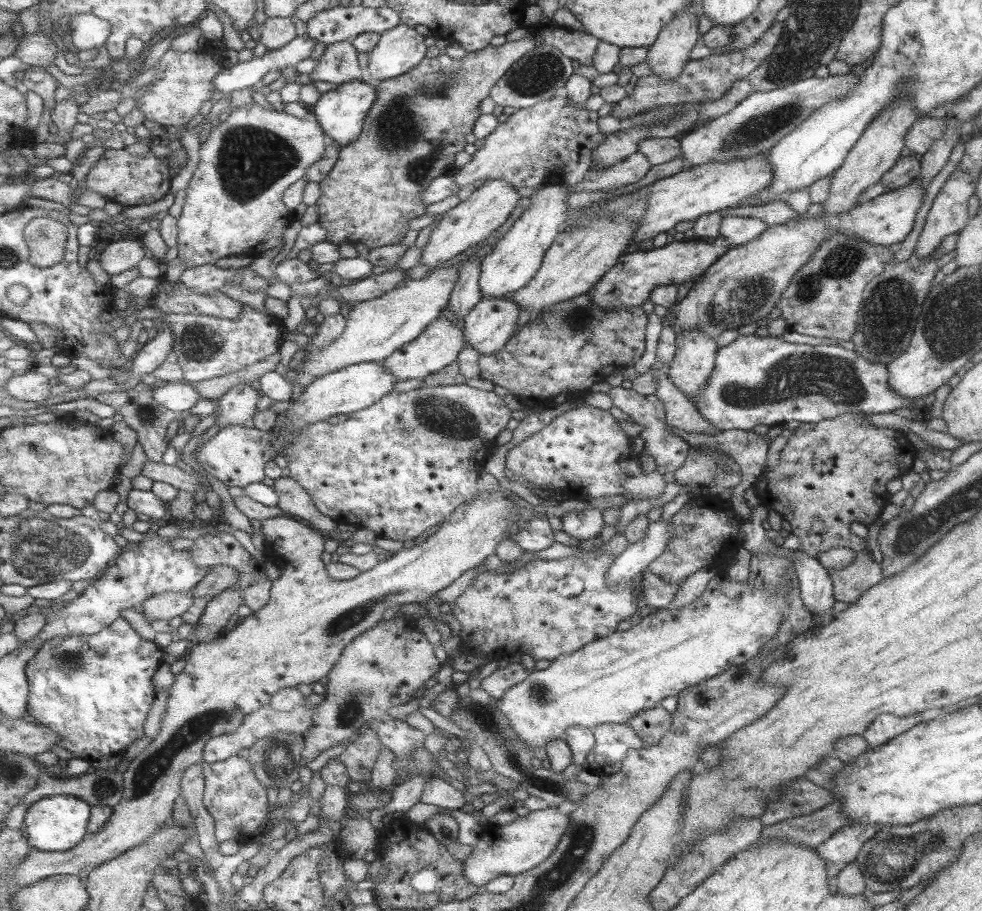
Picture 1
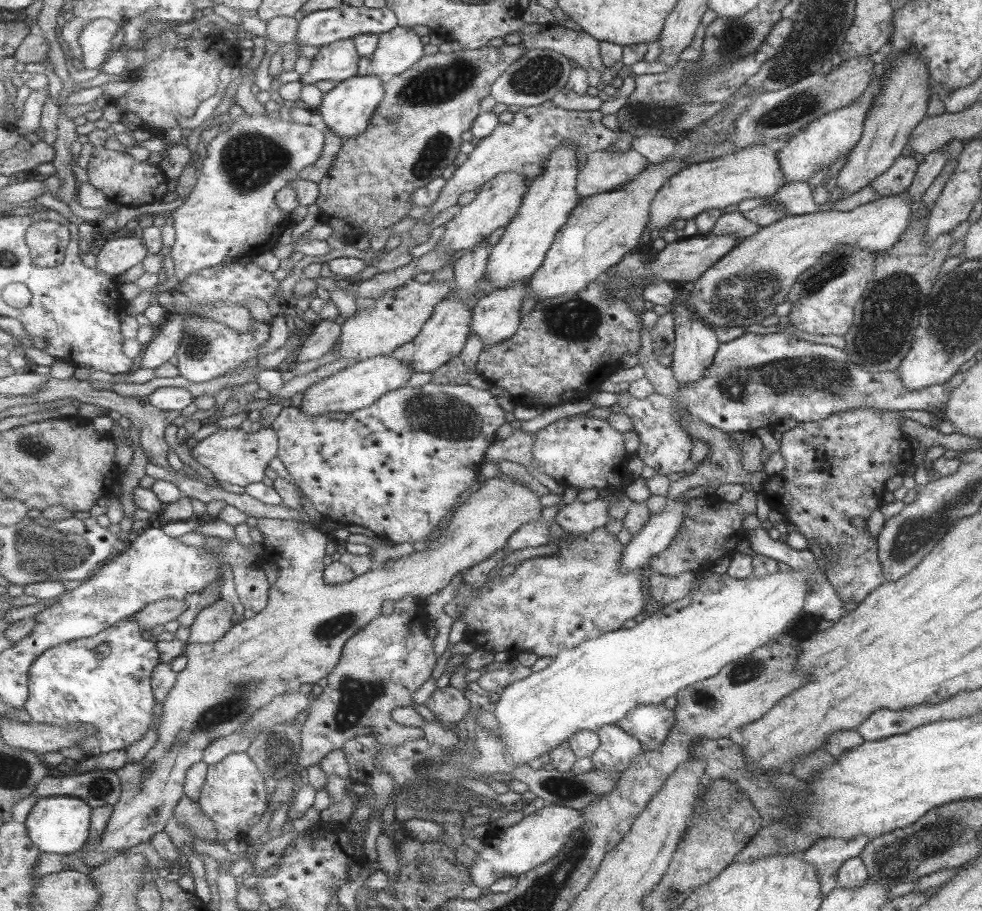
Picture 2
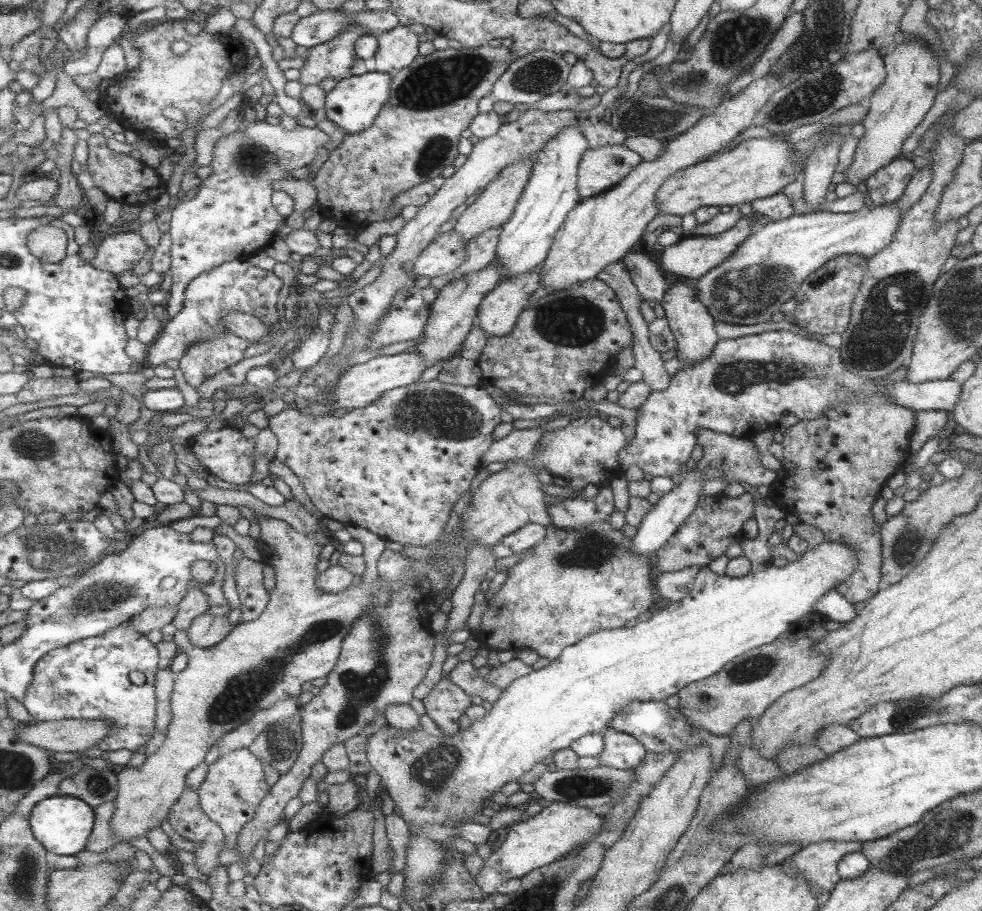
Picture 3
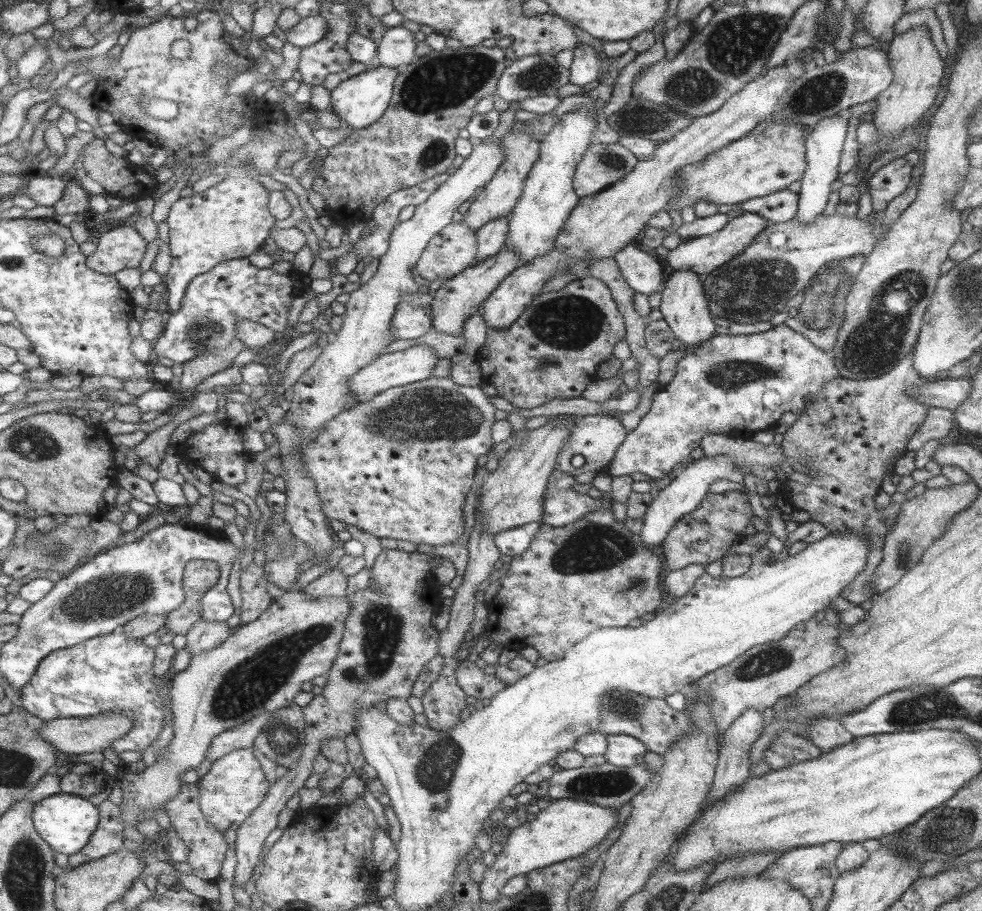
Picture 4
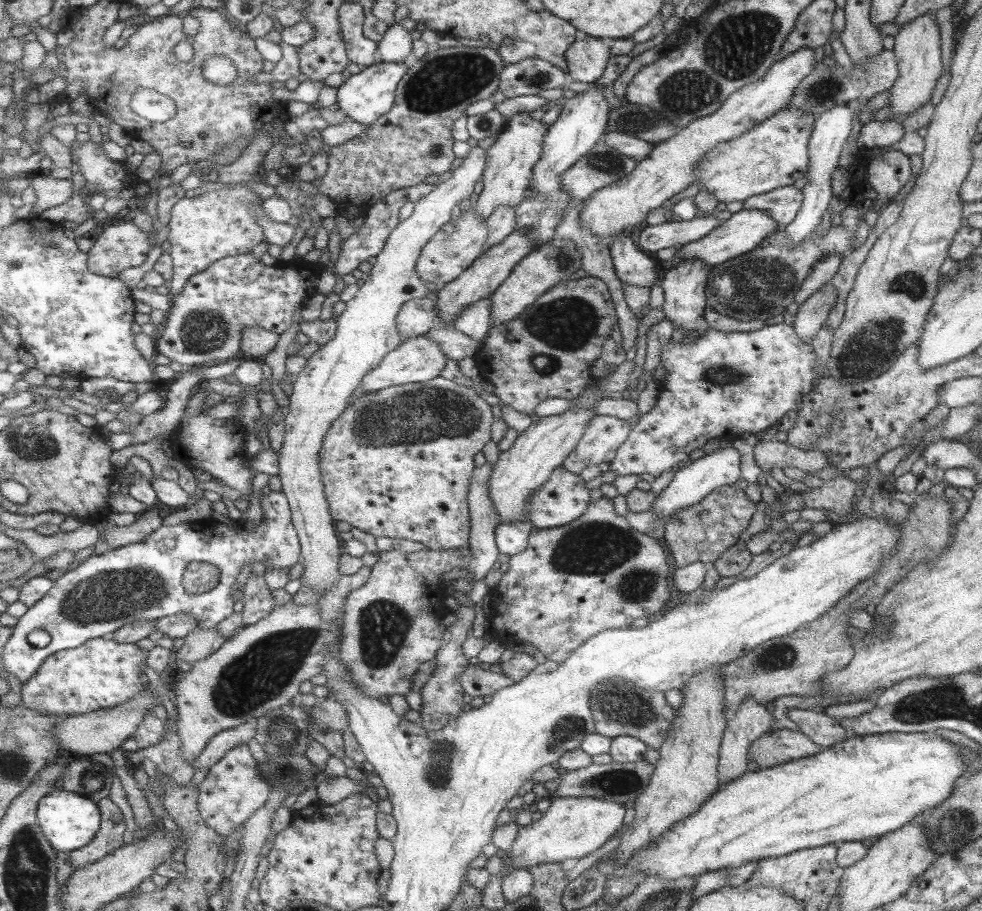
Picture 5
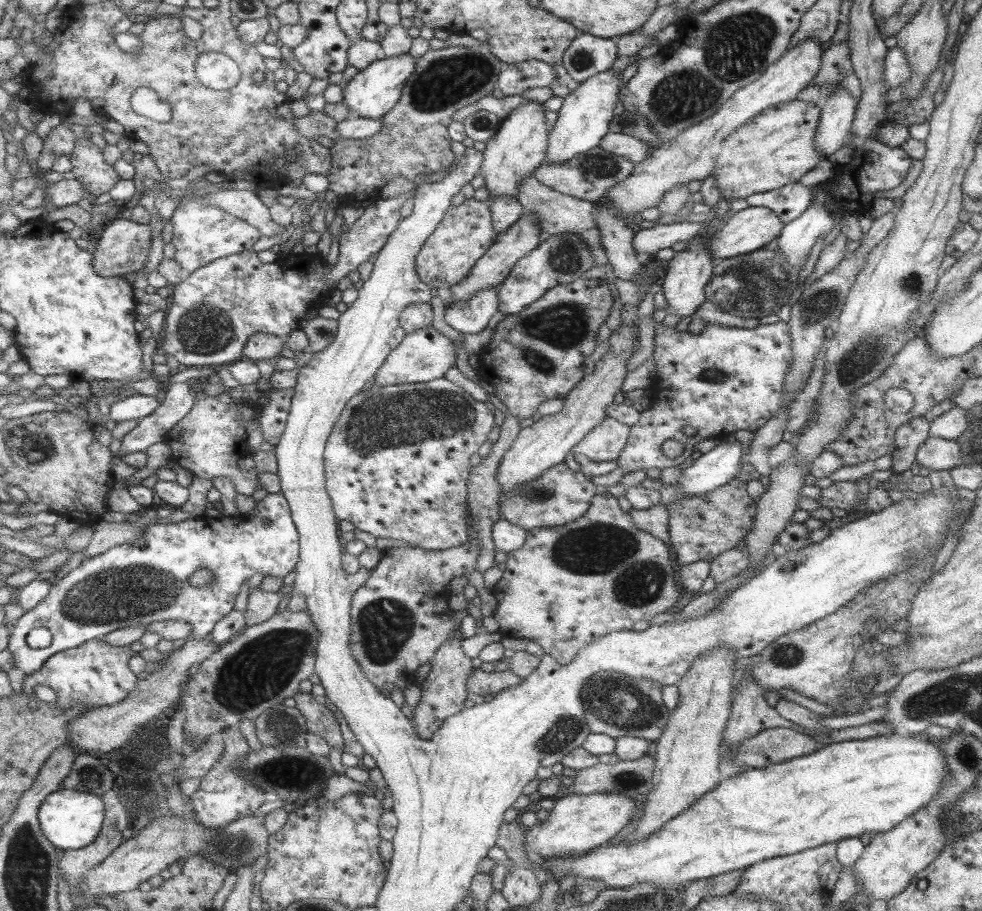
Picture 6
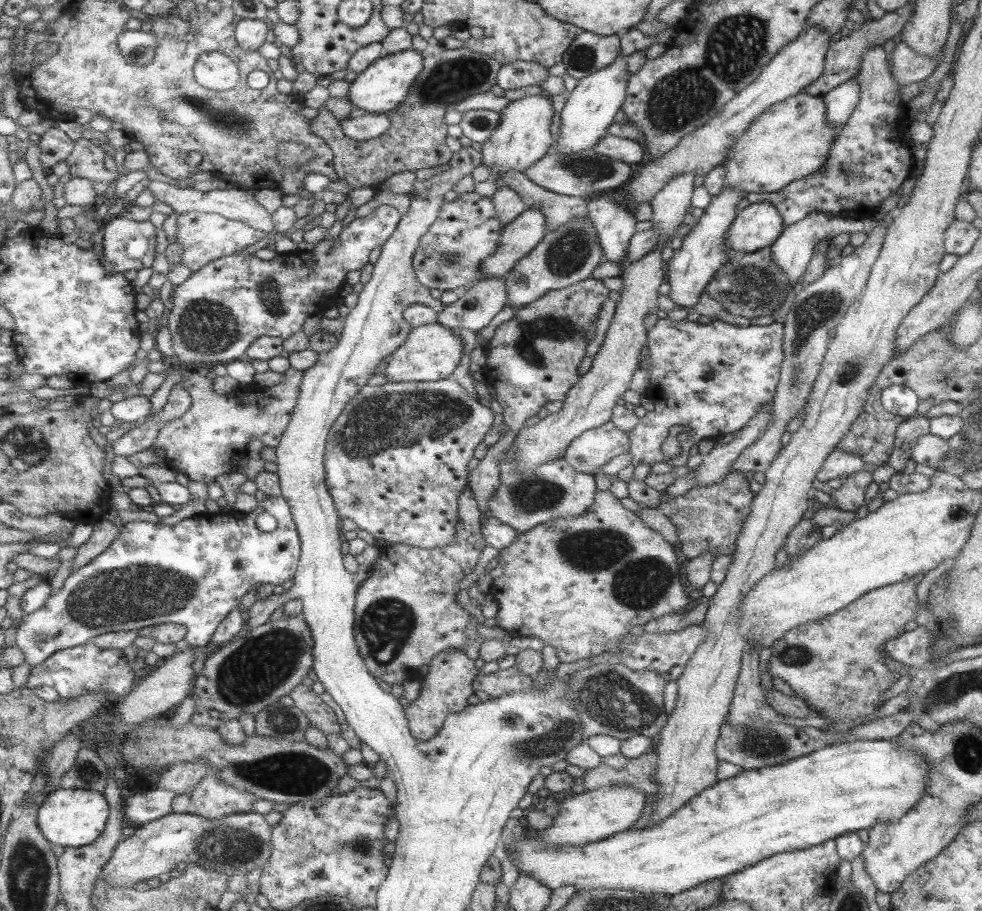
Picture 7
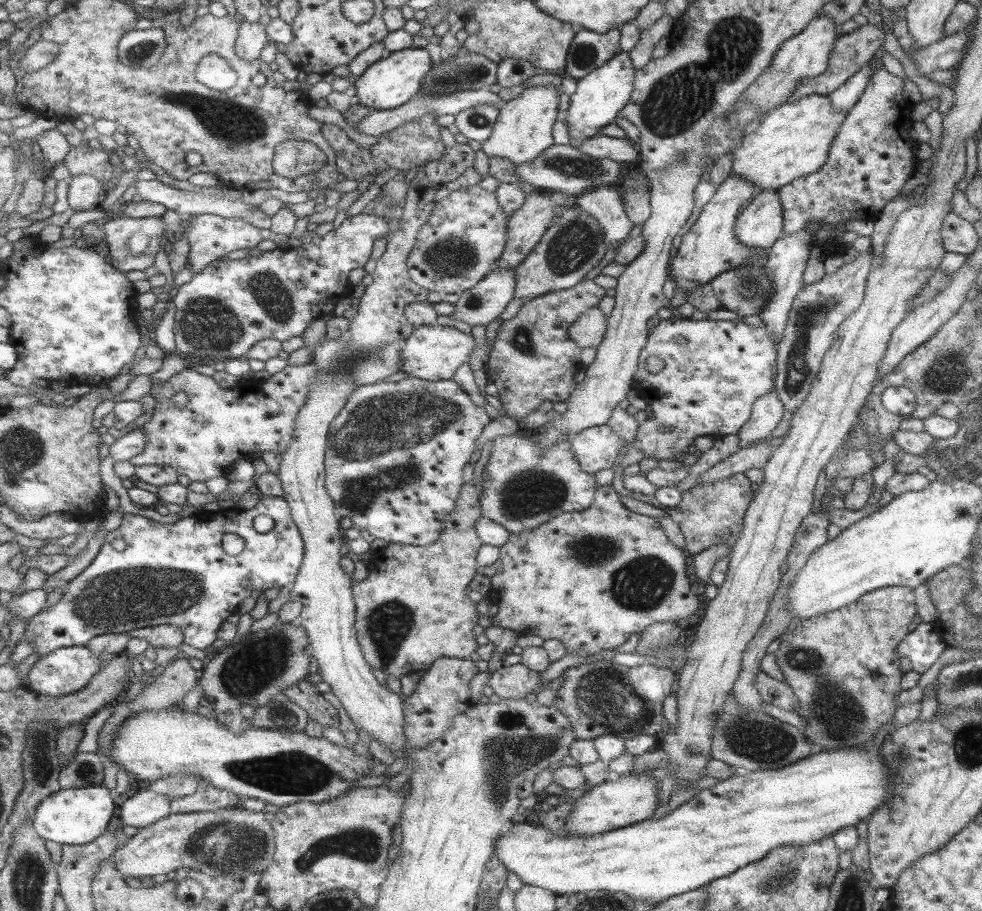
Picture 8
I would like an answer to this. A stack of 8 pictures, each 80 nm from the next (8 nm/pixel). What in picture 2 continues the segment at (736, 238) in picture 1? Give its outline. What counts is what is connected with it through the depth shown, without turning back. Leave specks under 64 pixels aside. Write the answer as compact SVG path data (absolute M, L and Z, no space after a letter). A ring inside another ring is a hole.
M755 144L747 146L735 154L719 157L710 161L687 165L674 174L657 193L652 204L652 221L646 232L653 241L660 235L659 228L672 224L677 219L695 218L697 213L707 209L722 209L722 215L709 229L709 234L737 235L740 240L753 234L759 226L747 220L734 207L745 198L765 198L773 196L784 185L784 172L776 157L776 145Z

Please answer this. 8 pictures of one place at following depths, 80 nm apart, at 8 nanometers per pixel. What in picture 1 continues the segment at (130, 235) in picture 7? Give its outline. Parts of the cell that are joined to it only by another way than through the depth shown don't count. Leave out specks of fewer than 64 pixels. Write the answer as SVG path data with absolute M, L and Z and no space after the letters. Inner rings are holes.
M120 240L110 243L103 250L99 257L99 263L109 276L115 276L115 274L121 274L121 272L136 268L143 258L145 258L143 242Z

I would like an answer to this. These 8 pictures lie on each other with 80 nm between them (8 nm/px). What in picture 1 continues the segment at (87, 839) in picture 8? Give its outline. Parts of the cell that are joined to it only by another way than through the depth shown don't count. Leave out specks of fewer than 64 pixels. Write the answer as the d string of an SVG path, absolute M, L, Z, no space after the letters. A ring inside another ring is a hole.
M57 795L42 798L29 807L21 829L33 849L61 853L73 850L85 840L92 820L92 806L76 796Z

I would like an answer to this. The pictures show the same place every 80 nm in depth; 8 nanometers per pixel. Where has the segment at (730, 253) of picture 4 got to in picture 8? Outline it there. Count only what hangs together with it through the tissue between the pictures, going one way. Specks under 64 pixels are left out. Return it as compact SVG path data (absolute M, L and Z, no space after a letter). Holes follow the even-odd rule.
M761 189L736 218L736 237L748 247L768 249L783 235L778 189Z

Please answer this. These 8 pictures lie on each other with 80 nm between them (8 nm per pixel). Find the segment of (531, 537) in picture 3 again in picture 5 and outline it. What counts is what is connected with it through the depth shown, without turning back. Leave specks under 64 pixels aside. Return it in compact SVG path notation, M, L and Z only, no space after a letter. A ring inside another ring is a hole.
M507 522L497 528L496 542L501 554L510 558L525 552L529 547L530 536L533 533L533 523Z

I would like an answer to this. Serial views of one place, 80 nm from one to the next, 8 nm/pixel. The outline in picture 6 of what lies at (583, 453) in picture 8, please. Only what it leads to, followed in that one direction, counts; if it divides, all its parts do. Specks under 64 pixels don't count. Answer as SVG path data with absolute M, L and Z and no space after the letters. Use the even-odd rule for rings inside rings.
M607 417L597 428L594 428L577 446L571 450L566 463L579 472L581 464L575 460L577 454L584 454L593 462L617 460L624 452L635 427L613 417Z

